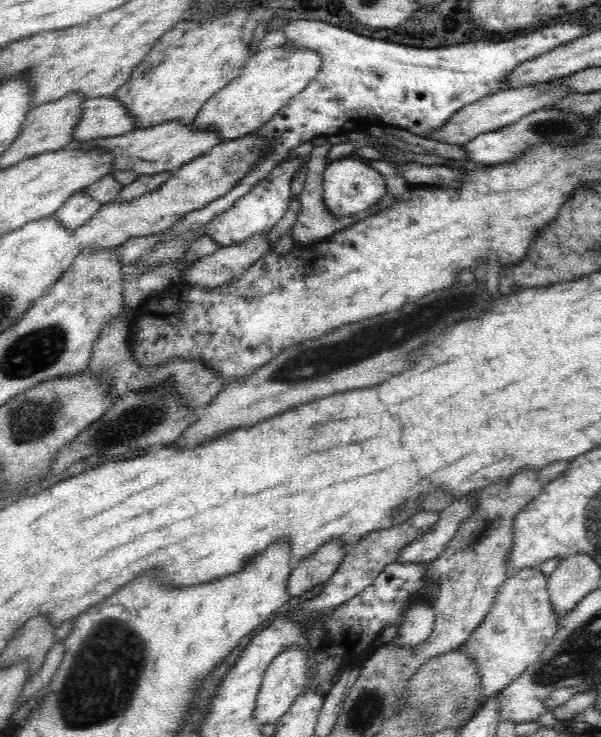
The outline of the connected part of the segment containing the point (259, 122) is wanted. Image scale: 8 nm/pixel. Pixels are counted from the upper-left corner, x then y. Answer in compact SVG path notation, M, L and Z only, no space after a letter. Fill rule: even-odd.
M267 48L251 55L238 76L211 96L192 121L192 131L216 131L218 139L229 141L250 135L266 124L291 97L302 92L322 67L316 52Z

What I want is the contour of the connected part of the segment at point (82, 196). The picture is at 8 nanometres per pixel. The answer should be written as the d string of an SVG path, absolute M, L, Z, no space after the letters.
M78 191L72 194L56 212L56 219L68 229L68 231L76 230L81 227L84 222L92 218L98 212L101 205L87 196L86 191Z

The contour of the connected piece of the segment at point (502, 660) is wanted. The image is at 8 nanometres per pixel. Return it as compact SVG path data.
M538 567L511 574L500 584L486 618L459 647L468 659L474 661L475 674L480 678L482 700L478 708L482 708L486 699L494 697L502 688L517 680L530 664L534 664L558 632L558 615L552 609L547 588L547 576Z

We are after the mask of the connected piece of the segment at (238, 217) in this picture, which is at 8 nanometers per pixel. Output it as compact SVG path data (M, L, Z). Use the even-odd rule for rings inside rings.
M308 157L286 159L278 166L274 166L274 170L264 180L260 180L256 187L250 189L248 195L238 198L234 205L227 208L224 212L217 214L203 230L202 236L210 237L215 244L224 246L232 246L232 244L240 244L244 240L248 240L254 234L262 234L262 232L270 232L272 227L286 214L291 204L291 182L295 177L297 170L302 165L306 165Z

